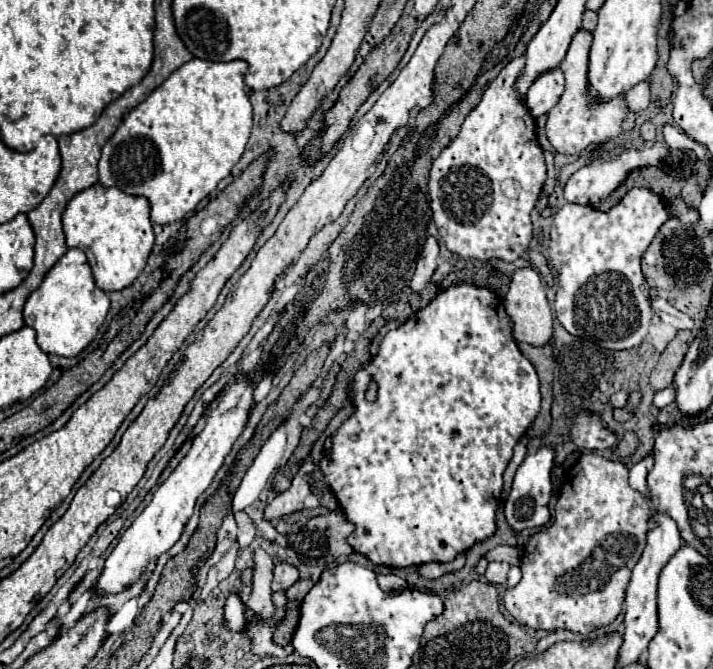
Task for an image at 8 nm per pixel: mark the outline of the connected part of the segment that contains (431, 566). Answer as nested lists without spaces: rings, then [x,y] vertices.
[[[460,553],[452,563],[426,563],[426,565],[420,565],[416,571],[424,579],[440,579],[448,573],[460,571],[462,567],[464,567],[464,553]]]

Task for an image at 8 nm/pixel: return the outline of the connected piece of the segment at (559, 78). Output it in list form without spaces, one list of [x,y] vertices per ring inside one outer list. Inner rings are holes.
[[[552,69],[540,75],[528,91],[526,99],[528,111],[532,115],[546,115],[558,103],[558,97],[562,97],[562,89],[564,89],[564,75],[560,69]]]

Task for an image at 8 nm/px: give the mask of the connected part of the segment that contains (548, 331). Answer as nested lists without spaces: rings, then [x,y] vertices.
[[[532,267],[518,269],[514,273],[510,289],[508,289],[506,297],[504,297],[504,307],[506,307],[508,315],[510,315],[510,319],[514,321],[514,339],[518,343],[524,341],[524,343],[530,343],[534,347],[546,347],[546,345],[552,343],[552,333],[554,333],[552,311],[550,311],[550,305],[548,305],[540,275]]]

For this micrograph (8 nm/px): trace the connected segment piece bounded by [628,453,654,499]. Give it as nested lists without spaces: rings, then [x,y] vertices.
[[[648,453],[642,461],[638,461],[636,465],[632,465],[630,467],[630,471],[628,471],[628,481],[630,481],[630,487],[634,489],[634,491],[638,491],[640,495],[644,495],[646,499],[650,499],[650,489],[648,489],[648,485],[646,485],[646,475],[648,475],[648,471],[650,471],[650,465],[654,465],[654,457],[652,457],[654,453]]]

